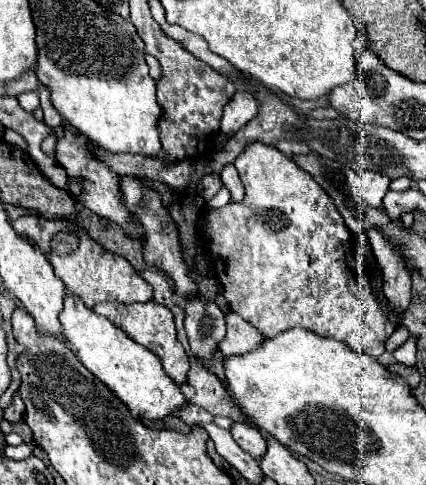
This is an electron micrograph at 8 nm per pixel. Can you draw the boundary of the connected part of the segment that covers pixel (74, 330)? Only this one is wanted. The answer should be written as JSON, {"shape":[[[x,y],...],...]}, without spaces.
{"shape":[[[69,290],[65,294],[65,308],[59,316],[59,322],[61,334],[71,352],[91,374],[95,374],[117,394],[119,400],[123,400],[131,408],[131,414],[135,418],[165,418],[177,406],[185,404],[185,396],[181,394],[179,386],[165,376],[161,360],[153,352],[143,348],[141,344],[135,344],[127,334],[123,334],[123,330],[119,330],[107,318],[95,314],[83,304],[79,296]]]}

